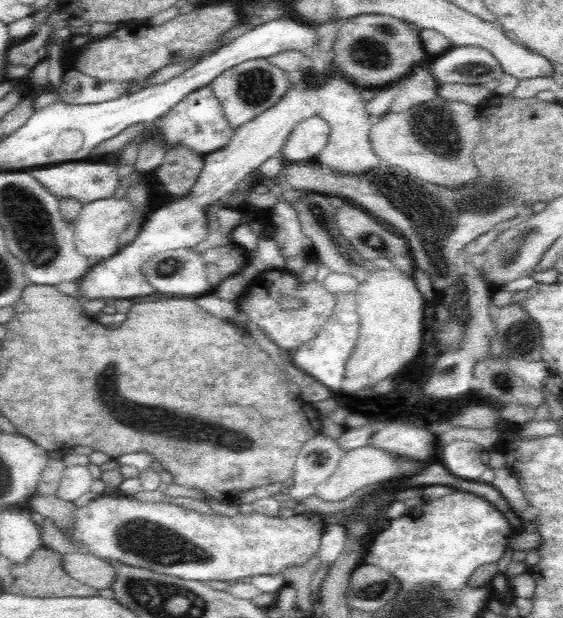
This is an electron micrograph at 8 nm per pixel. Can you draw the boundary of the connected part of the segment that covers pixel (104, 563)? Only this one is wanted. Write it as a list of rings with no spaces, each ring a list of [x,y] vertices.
[[[66,553],[62,556],[62,565],[70,577],[98,589],[102,594],[108,593],[112,582],[116,580],[114,567],[106,559],[92,553]]]

